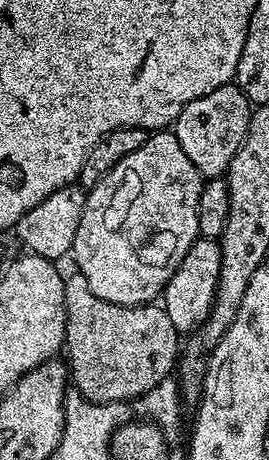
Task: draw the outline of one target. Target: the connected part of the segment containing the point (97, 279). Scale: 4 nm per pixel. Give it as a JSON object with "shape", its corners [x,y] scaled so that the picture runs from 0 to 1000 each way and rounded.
{"shape":[[[572,285],[535,320],[506,320],[491,337],[461,337],[401,380],[387,380],[320,424],[312,467],[283,493],[268,561],[286,591],[327,607],[342,641],[435,663],[554,663],[599,648],[625,607],[654,589],[669,563],[699,554],[699,537],[732,524],[736,443],[758,387],[714,348],[684,337],[643,285]]]}

